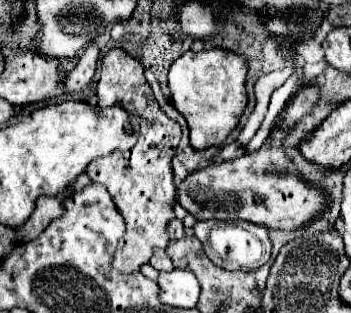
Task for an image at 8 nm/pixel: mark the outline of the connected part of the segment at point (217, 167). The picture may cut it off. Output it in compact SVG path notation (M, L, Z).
M282 120L274 130L274 138L252 154L230 162L210 162L208 166L188 174L178 198L182 196L182 208L196 220L246 220L278 230L298 230L312 220L326 200L308 184L296 178L290 158L282 152L282 138L286 128L292 128L296 120Z

